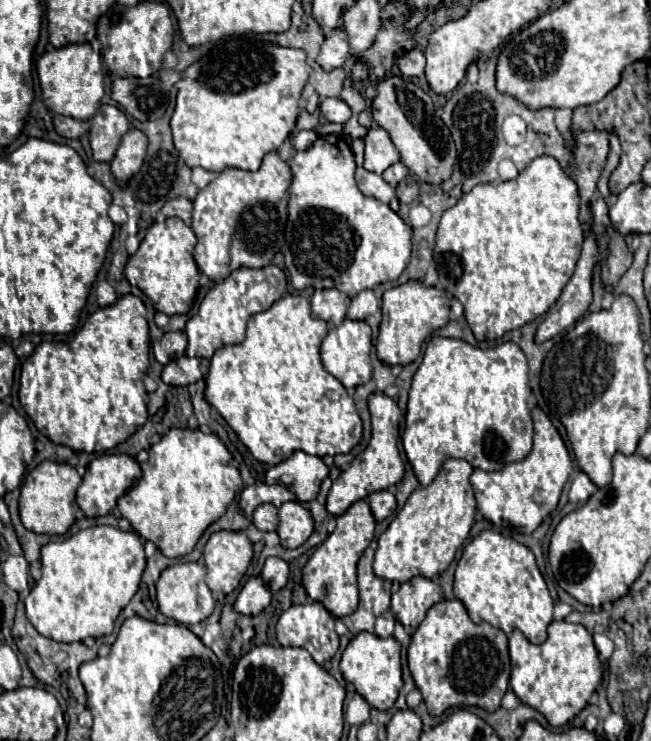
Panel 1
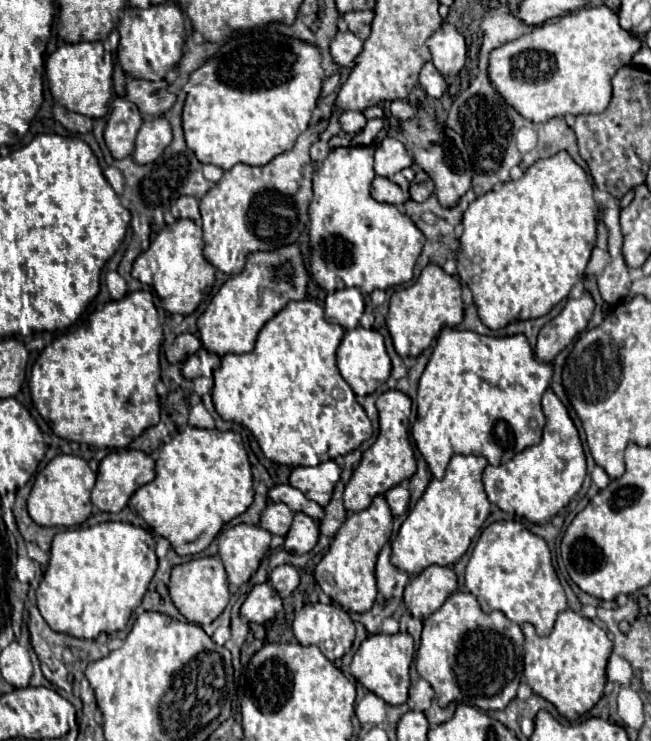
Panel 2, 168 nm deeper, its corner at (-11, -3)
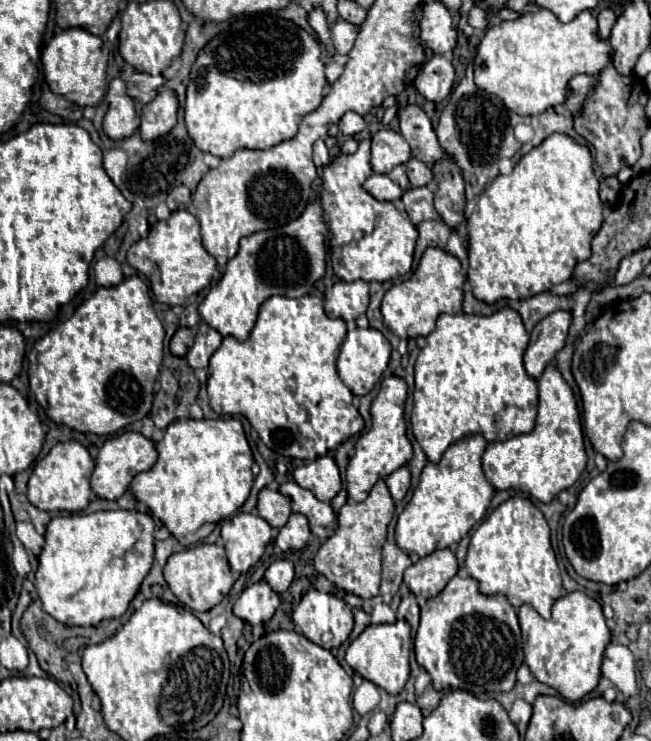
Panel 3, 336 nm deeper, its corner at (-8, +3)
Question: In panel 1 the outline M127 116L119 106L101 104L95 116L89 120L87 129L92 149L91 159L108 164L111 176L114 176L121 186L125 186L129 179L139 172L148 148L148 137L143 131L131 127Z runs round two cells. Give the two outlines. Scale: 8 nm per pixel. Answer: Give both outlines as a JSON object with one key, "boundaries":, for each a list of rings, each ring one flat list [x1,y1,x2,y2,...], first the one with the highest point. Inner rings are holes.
{"boundaries":[[[99,106,95,116,89,120,87,129,93,161,110,164,119,148,121,137,131,128,127,116,119,106]],[[131,127,124,137,121,137,119,148,110,162,111,176,125,186,139,168,143,166,147,154,148,137,143,131]]]}

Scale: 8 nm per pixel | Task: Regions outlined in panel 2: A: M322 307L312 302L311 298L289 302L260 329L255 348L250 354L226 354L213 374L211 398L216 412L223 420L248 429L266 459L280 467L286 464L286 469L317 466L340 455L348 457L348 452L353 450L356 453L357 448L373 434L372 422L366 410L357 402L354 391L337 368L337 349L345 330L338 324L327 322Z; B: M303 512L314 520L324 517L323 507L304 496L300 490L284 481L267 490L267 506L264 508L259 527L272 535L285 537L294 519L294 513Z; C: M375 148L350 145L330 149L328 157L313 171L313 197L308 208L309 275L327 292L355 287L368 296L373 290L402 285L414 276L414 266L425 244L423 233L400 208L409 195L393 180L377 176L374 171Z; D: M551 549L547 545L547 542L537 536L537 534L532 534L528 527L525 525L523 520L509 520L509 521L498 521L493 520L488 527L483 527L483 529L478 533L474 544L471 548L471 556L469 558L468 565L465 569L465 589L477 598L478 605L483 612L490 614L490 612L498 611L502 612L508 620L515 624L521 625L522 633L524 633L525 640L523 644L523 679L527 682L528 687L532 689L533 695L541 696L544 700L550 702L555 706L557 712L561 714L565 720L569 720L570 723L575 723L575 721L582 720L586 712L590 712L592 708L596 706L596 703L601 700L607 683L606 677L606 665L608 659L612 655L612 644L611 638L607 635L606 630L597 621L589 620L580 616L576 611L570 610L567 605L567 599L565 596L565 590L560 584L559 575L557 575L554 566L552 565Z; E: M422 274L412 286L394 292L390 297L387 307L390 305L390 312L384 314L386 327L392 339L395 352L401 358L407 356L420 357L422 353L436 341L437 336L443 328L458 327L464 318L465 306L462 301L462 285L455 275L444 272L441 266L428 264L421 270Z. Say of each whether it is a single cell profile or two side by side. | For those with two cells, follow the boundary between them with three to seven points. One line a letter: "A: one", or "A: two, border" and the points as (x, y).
A: one
B: two, border (267, 503), (281, 501), (293, 513)
C: two, border (376, 174), (370, 183), (370, 194), (380, 202), (394, 203), (399, 207)
D: two, border (568, 609), (557, 616), (546, 635), (540, 635), (528, 622), (521, 625)
E: one

